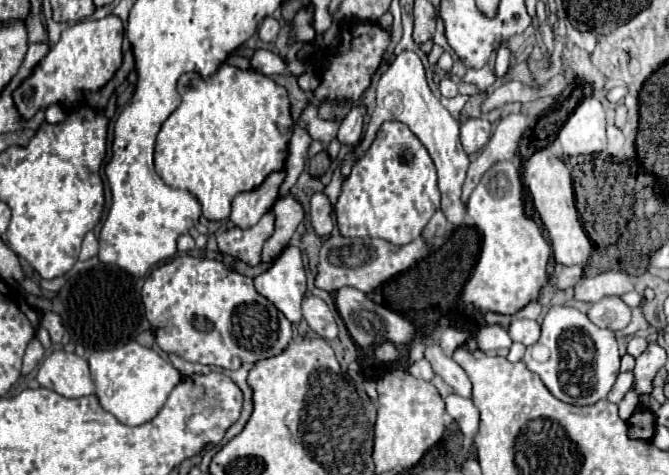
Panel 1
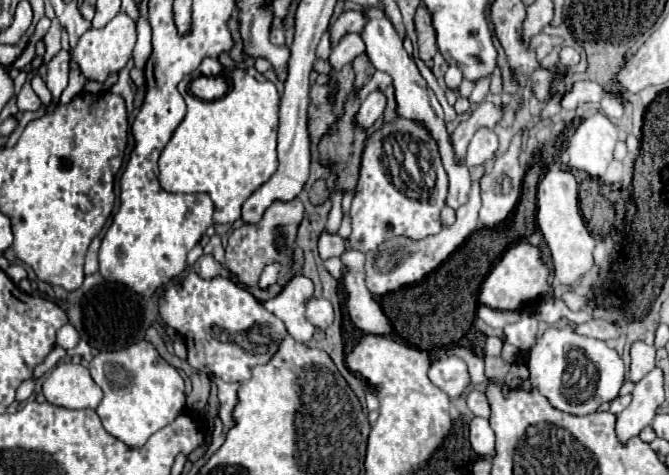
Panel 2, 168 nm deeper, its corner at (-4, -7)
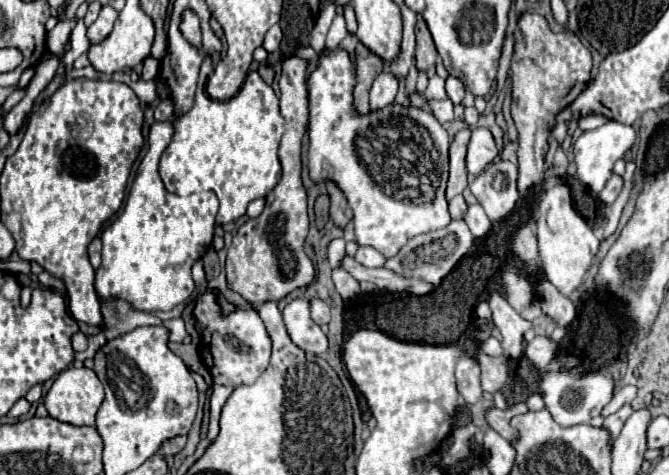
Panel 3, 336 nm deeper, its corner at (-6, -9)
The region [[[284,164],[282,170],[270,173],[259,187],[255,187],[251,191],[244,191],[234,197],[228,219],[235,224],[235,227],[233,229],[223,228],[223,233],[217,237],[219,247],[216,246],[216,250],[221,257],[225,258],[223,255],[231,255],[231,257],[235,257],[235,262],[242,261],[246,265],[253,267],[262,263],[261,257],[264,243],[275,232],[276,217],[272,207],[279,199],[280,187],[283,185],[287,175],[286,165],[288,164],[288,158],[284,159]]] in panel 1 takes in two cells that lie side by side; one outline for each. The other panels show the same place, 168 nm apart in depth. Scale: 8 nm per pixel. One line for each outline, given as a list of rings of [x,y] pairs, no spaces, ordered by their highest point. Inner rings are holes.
[[[288,158],[284,159],[284,164],[282,170],[270,173],[259,187],[244,191],[234,197],[228,219],[235,226],[241,229],[253,227],[267,211],[272,210],[273,204],[279,199],[280,187],[287,175]]]
[[[273,210],[267,211],[258,223],[248,229],[241,229],[237,226],[233,229],[223,228],[221,235],[217,237],[216,250],[221,257],[231,255],[234,261],[242,261],[253,267],[259,265],[262,257],[264,243],[270,239],[275,232],[276,217]]]

